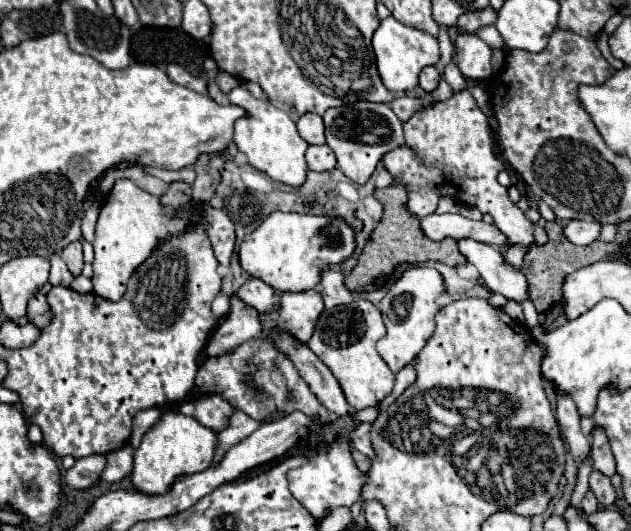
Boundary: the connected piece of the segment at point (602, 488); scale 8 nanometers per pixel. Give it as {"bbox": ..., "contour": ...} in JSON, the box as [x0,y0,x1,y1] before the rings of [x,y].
{"bbox":[589,472,615,506],"contour":[[[591,472],[591,478],[589,478],[589,486],[591,486],[591,492],[597,496],[599,504],[601,506],[613,506],[615,502],[615,490],[611,486],[611,480],[607,476],[603,476],[601,472]]]}

